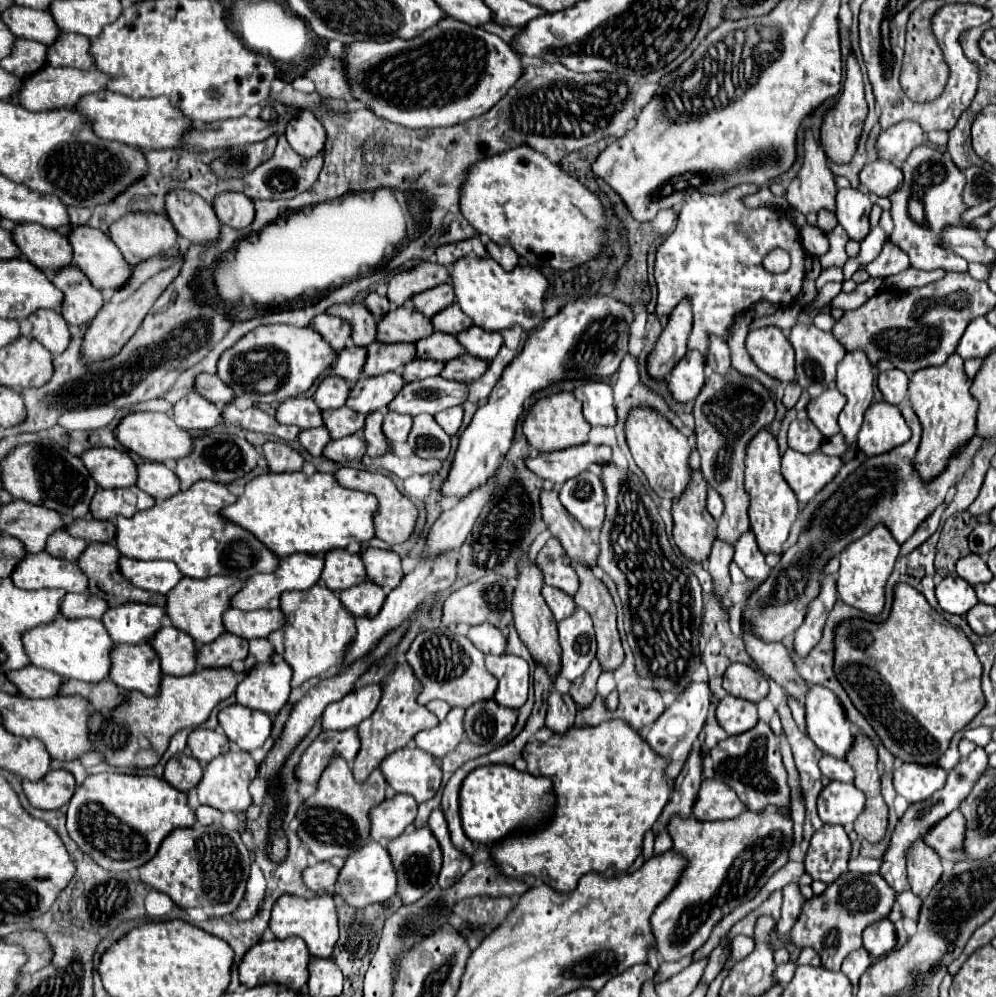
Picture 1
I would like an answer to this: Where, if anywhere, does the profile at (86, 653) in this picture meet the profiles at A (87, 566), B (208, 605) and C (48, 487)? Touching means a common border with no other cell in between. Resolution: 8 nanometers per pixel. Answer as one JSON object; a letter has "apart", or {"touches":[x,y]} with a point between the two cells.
{"A":"apart","B":"apart","C":"apart"}

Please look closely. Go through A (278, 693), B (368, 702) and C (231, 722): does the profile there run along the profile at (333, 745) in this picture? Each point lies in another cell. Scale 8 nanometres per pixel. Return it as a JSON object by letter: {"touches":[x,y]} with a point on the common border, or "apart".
{"A":"apart","B":{"touches":[339,729]},"C":"apart"}

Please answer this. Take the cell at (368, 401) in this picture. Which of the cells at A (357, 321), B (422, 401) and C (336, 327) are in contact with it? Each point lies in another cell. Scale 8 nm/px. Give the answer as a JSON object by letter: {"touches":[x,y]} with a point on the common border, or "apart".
{"A":"apart","B":{"touches":[395,395]},"C":"apart"}

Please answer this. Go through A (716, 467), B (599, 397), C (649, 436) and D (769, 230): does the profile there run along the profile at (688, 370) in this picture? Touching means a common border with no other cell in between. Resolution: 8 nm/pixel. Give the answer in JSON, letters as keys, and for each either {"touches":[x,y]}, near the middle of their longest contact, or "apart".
{"A":{"touches":[698,394]},"B":"apart","C":"apart","D":{"touches":[697,351]}}

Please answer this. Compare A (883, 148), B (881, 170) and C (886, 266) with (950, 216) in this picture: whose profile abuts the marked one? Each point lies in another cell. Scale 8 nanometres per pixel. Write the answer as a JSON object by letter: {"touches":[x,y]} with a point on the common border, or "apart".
{"A":{"touches":[911,151]},"B":{"touches":[900,184]},"C":{"touches":[901,250]}}

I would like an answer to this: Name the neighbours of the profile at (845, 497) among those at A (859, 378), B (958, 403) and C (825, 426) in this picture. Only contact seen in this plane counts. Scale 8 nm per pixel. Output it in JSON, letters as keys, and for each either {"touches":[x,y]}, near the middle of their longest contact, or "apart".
{"A":{"touches":[834,490]},"B":{"touches":[918,444]},"C":"apart"}

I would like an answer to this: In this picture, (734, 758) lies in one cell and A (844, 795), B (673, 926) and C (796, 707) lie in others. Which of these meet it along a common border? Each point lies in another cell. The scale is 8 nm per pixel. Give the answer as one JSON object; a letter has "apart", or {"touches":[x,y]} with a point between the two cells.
{"A":"apart","B":{"touches":[766,808]},"C":"apart"}

